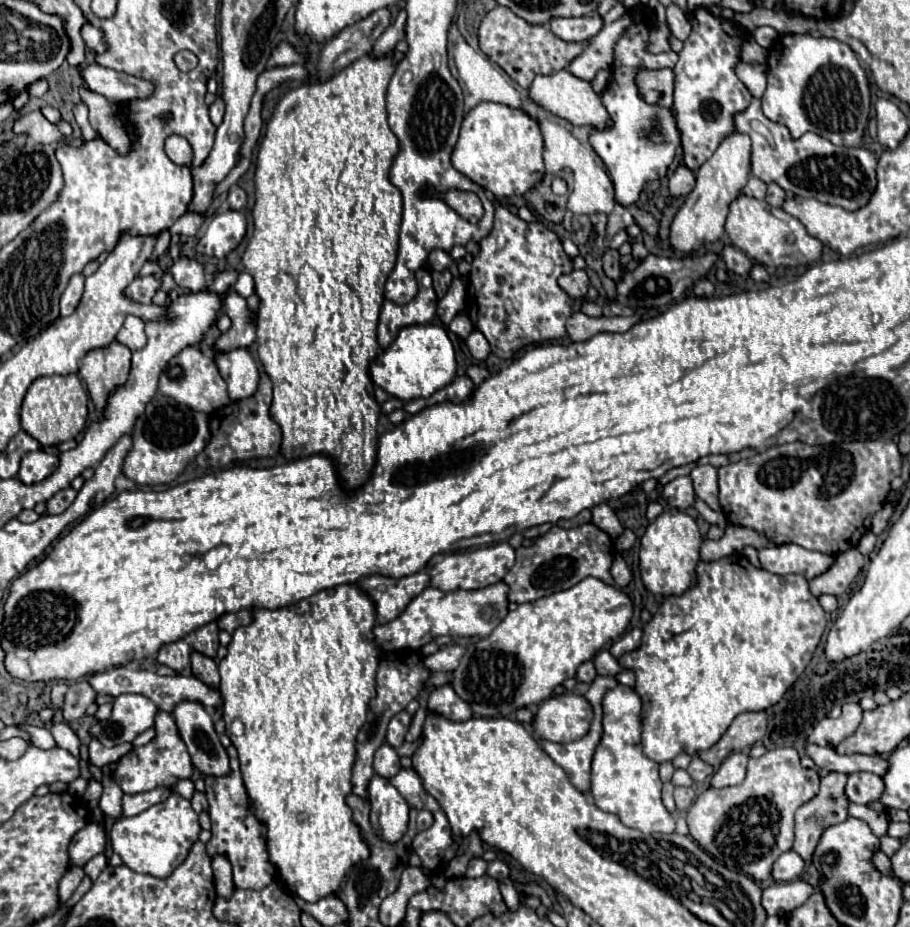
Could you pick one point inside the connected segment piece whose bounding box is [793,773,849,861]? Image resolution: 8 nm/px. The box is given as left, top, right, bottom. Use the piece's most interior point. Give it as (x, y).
(830, 806)

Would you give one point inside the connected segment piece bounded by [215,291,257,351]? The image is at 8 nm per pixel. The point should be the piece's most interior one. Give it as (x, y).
(243, 332)

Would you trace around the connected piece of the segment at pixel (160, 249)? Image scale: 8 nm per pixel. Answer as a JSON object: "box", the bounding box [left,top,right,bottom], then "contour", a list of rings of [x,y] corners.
{"box":[150,229,172,261],"contour":[[[168,229],[159,233],[159,235],[156,237],[156,245],[152,256],[150,257],[150,261],[157,261],[158,258],[169,248],[171,237],[172,236]]]}

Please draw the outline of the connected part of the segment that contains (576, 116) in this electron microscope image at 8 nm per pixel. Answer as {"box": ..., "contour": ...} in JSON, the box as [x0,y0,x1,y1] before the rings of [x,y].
{"box":[529,69,609,129],"contour":[[[567,69],[553,73],[553,75],[537,75],[529,93],[537,105],[541,105],[543,109],[551,111],[553,115],[557,115],[561,119],[567,119],[573,125],[593,125],[597,129],[607,125],[609,115],[607,115],[605,107],[601,105],[599,95],[591,89],[591,83],[571,75]]]}

